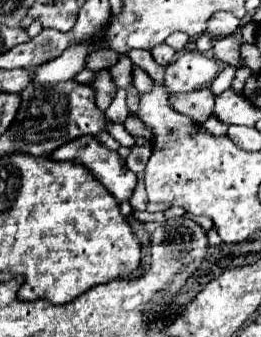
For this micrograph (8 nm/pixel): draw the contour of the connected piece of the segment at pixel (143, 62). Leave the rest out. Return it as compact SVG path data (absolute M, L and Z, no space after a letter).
M131 49L131 51L127 51L127 55L129 55L129 59L133 61L133 65L141 67L141 69L143 69L145 73L149 73L153 79L161 79L163 67L153 61L151 51L147 51L147 49Z

